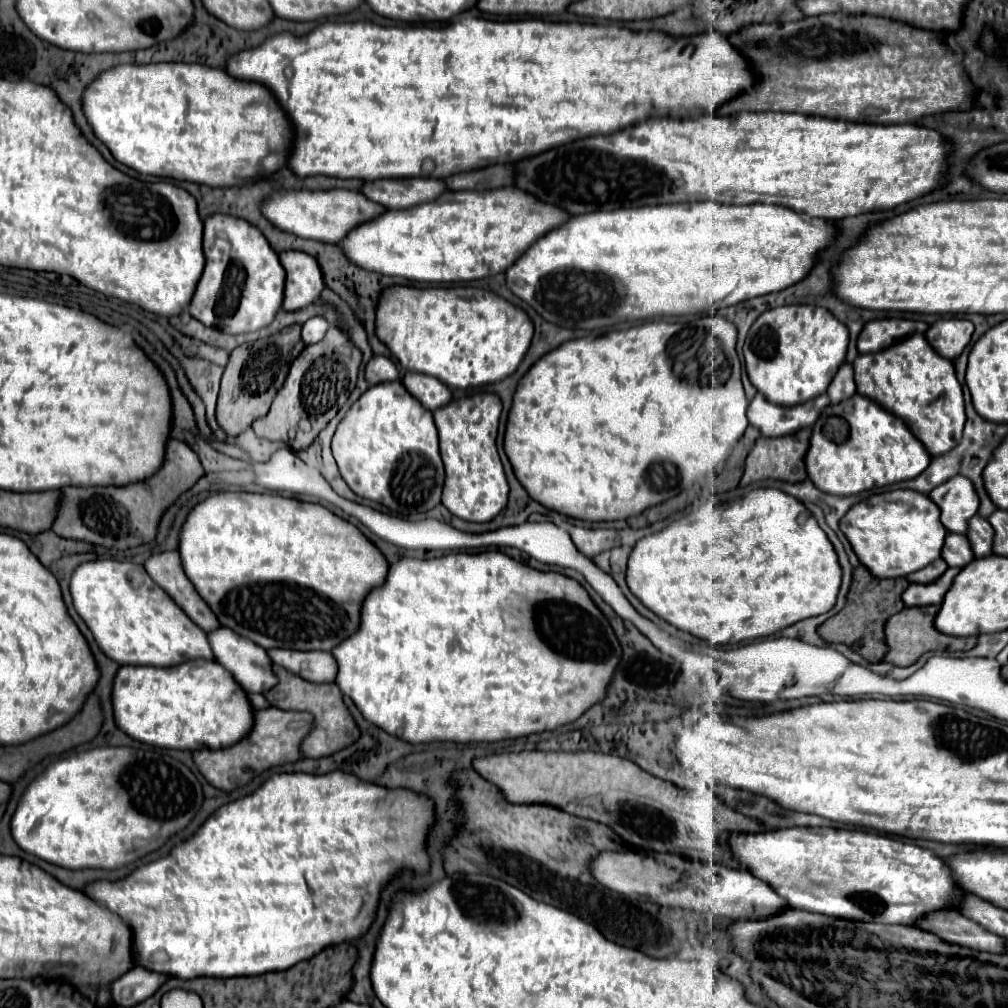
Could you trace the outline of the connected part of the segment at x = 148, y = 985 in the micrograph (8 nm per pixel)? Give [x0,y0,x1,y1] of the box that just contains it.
[112,967,170,1007]

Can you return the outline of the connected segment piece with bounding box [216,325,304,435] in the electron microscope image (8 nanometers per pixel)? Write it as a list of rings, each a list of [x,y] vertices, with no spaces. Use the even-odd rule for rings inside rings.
[[[290,325],[276,335],[270,335],[266,339],[256,339],[252,343],[244,343],[232,351],[242,355],[234,355],[224,369],[218,407],[216,407],[218,423],[226,433],[230,435],[242,433],[248,425],[252,425],[256,417],[268,413],[272,399],[276,397],[278,389],[286,379],[290,363],[298,357],[302,349],[304,349],[304,341],[300,339],[300,325]],[[230,387],[232,387],[232,397],[230,397]]]

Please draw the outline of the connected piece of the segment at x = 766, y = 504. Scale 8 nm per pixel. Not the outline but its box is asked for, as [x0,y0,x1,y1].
[626,487,842,645]

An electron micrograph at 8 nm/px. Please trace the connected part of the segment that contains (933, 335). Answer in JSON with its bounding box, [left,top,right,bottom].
[926,319,974,359]

